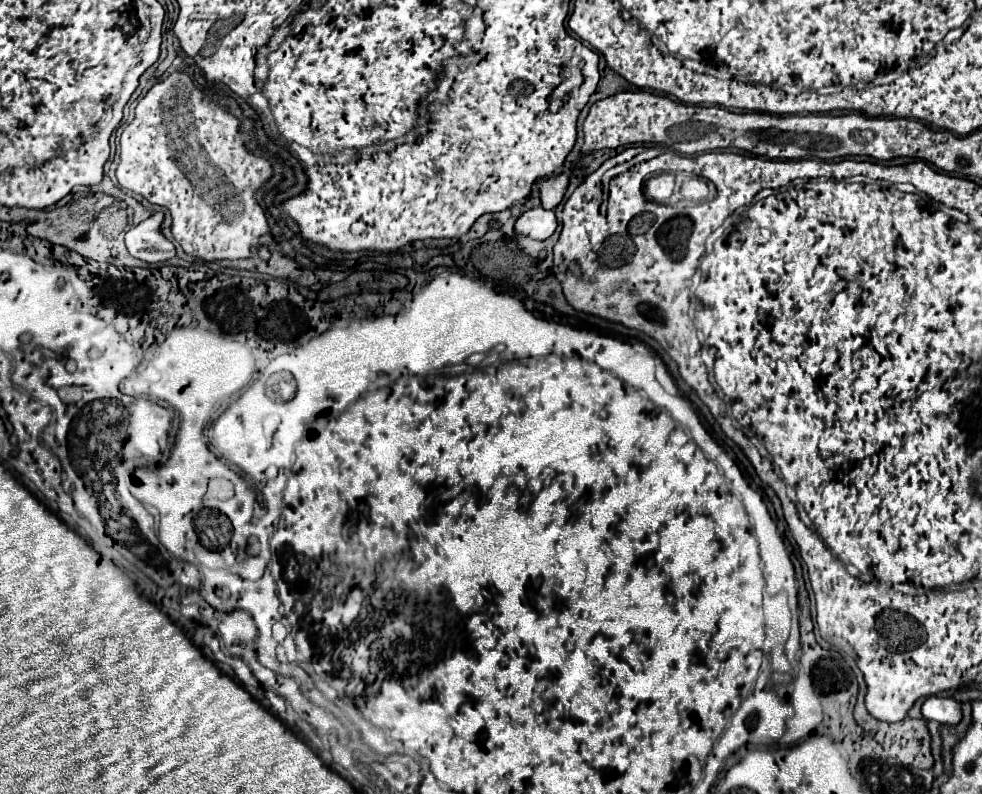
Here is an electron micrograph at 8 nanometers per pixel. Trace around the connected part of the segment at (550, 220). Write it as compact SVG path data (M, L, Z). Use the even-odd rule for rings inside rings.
M532 208L526 210L514 224L514 232L520 236L528 236L532 240L546 240L554 234L558 222L552 210Z

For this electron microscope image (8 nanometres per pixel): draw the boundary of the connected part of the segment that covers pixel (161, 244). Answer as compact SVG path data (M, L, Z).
M154 212L150 218L142 220L126 232L126 248L134 258L154 264L176 256L174 244L168 242L160 230L162 222L164 214Z

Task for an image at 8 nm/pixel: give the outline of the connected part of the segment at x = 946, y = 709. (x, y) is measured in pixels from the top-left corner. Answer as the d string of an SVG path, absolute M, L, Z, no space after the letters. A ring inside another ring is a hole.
M930 696L922 704L922 716L926 720L936 720L940 724L952 724L956 726L962 720L960 704L954 698L944 696Z

